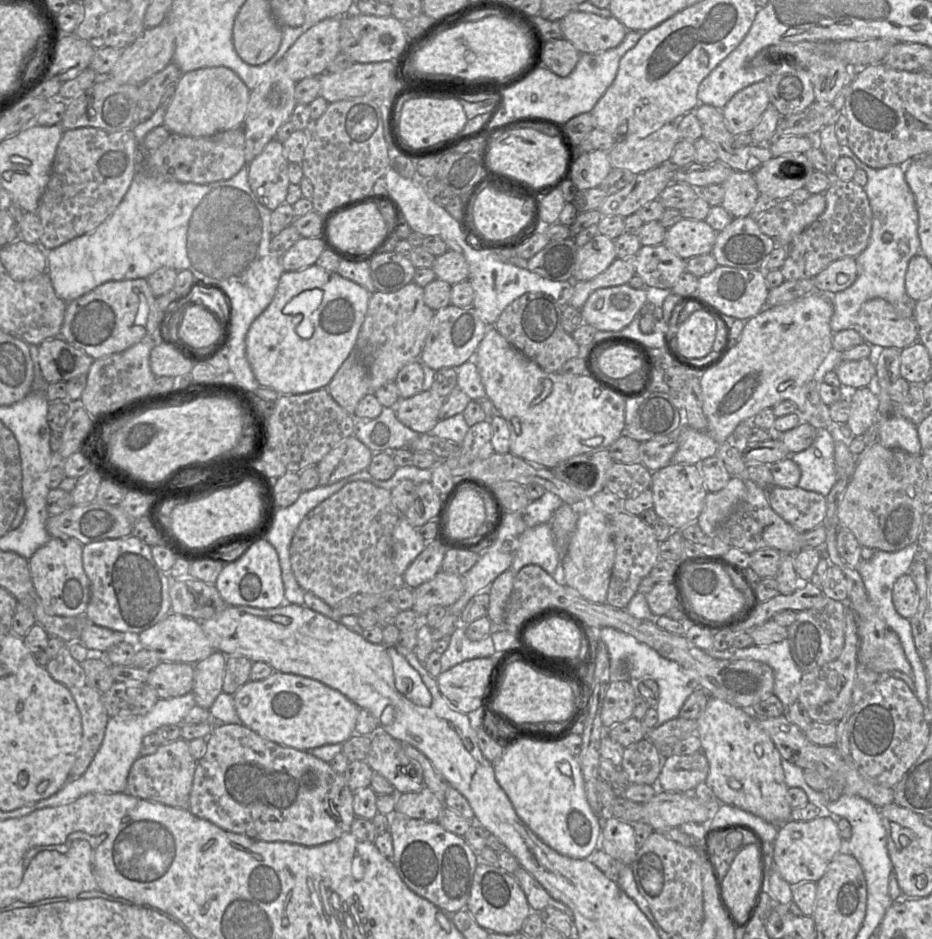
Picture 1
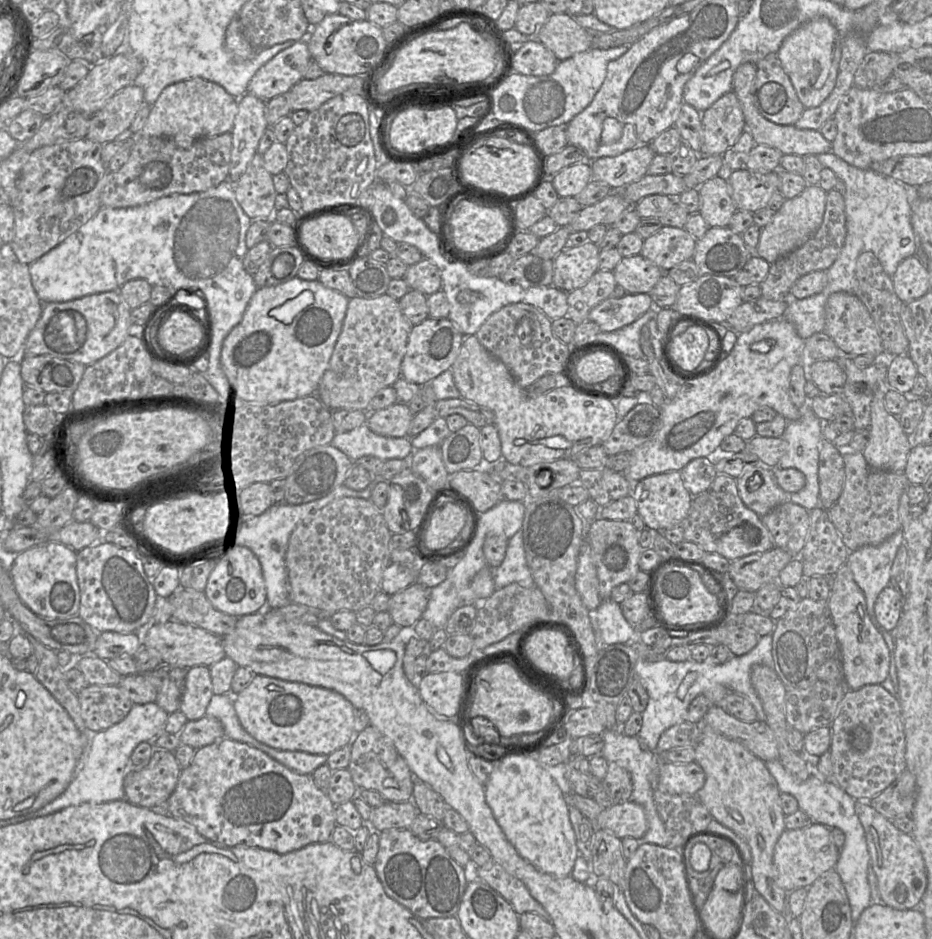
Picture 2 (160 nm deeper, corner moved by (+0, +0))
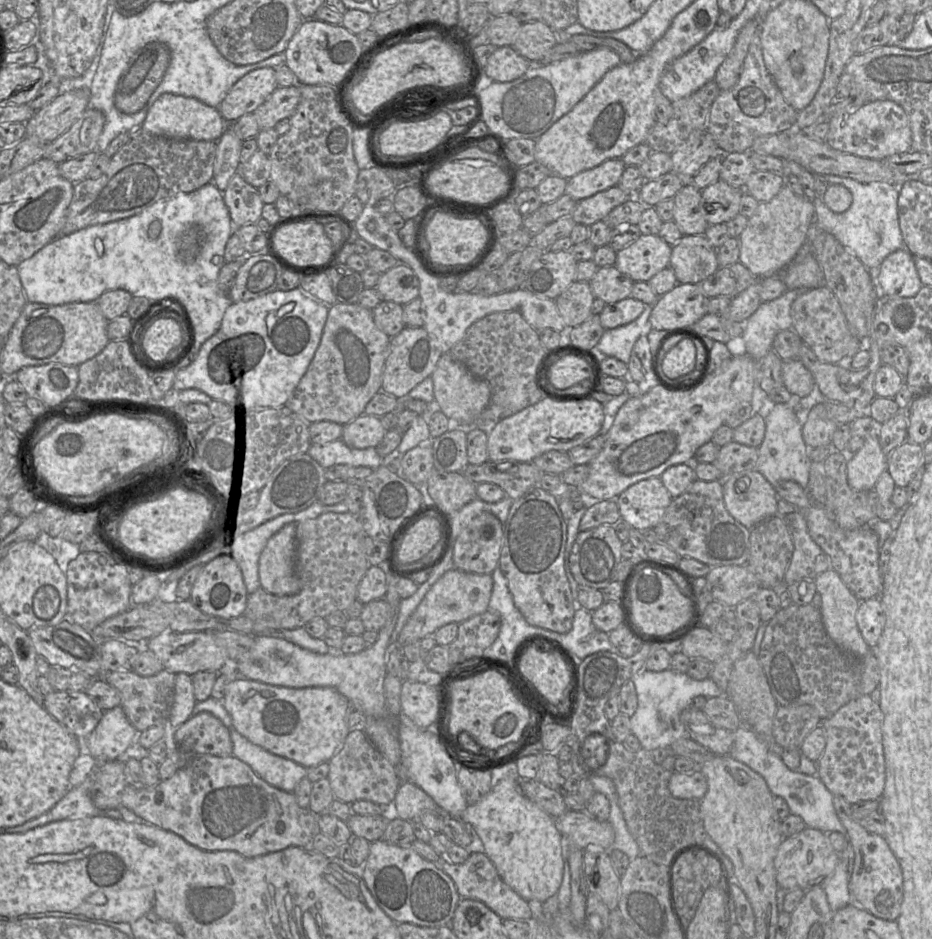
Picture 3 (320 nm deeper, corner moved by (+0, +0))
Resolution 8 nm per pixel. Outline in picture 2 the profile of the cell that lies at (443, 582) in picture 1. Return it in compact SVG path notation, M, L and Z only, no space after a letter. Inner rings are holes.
M413 583L392 595L389 600L388 613L394 624L400 627L410 627L416 624L427 607L430 589L420 583Z

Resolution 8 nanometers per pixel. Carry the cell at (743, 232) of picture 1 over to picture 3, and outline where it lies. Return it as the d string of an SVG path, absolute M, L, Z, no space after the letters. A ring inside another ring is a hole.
M704 235L683 236L673 244L669 267L674 271L678 284L697 284L720 268L717 262L716 248Z

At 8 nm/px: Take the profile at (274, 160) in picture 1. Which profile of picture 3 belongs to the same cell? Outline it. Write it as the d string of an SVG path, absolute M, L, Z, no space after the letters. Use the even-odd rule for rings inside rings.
M236 173L223 192L224 202L235 227L254 225L262 218L264 203L258 189Z

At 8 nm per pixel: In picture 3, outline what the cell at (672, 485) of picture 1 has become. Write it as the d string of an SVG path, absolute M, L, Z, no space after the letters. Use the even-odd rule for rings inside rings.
M651 477L632 484L615 498L621 520L637 530L654 528L672 499L660 477Z

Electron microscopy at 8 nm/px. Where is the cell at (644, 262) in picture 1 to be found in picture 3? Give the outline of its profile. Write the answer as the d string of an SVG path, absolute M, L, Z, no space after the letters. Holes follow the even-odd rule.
M613 265L599 267L589 284L595 298L611 304L630 297L634 281Z

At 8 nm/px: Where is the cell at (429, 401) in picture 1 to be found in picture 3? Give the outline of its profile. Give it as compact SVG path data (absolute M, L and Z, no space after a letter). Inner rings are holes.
M363 414L343 425L341 439L351 448L366 449L376 447L386 432L380 417Z

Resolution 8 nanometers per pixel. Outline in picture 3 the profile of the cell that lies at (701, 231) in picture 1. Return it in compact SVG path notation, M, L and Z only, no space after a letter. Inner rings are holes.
M641 235L617 251L614 266L634 282L647 282L669 267L672 245L658 235Z

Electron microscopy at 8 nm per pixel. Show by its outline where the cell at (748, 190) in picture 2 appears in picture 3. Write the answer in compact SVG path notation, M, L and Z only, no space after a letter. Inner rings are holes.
M722 180L701 190L705 218L709 225L726 223L739 214L743 188L735 188Z

